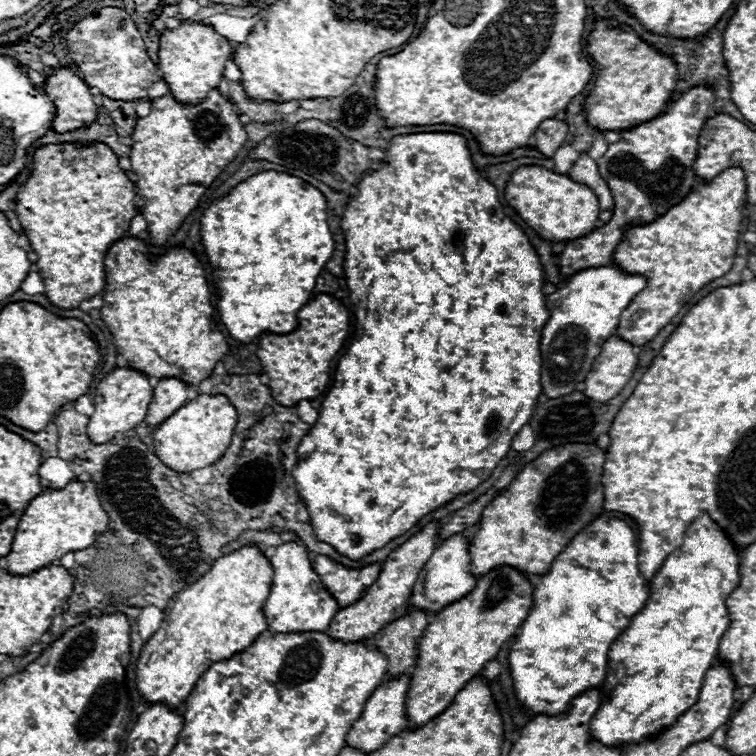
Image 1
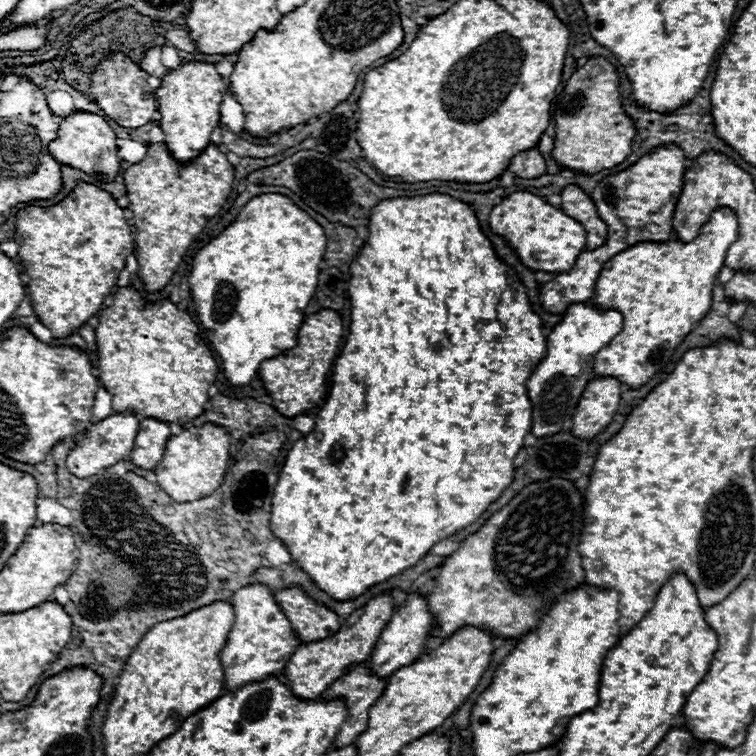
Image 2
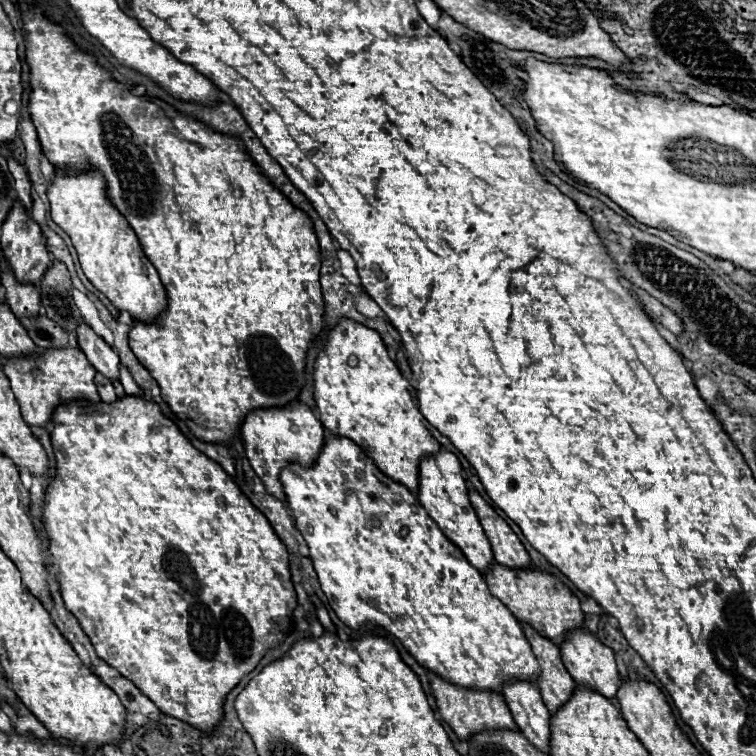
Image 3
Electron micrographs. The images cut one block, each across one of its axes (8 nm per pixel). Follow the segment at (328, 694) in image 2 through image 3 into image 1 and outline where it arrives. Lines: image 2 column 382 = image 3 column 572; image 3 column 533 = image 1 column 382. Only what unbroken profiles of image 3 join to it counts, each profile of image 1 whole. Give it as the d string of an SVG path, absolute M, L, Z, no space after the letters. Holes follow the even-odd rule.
M414 610L396 622L390 622L372 636L372 644L388 654L388 676L412 668L418 660L418 638L428 626L428 614Z

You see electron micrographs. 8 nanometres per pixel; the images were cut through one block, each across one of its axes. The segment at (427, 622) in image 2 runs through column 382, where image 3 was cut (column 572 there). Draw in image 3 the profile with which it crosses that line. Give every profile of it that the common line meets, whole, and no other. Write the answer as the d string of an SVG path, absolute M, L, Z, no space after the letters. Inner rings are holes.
M584 628L584 630L576 630L576 634L568 634L568 638L564 638L564 646L560 646L560 656L566 670L572 674L572 678L578 684L586 684L588 688L600 692L606 698L616 696L620 686L620 674L616 668L614 652L608 646L604 646L592 632Z

